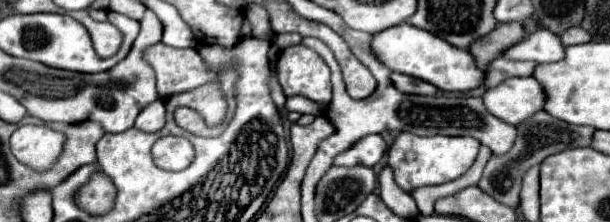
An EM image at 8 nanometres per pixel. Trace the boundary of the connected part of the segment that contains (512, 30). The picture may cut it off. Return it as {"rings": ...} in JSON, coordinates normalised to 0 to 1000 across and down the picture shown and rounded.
{"rings":[[[820,104],[803,158],[793,158],[780,194],[774,194],[770,239],[777,248],[784,311],[800,320],[803,284],[830,221],[836,221],[836,203],[852,194],[856,167],[862,167],[862,149],[852,104]]]}

